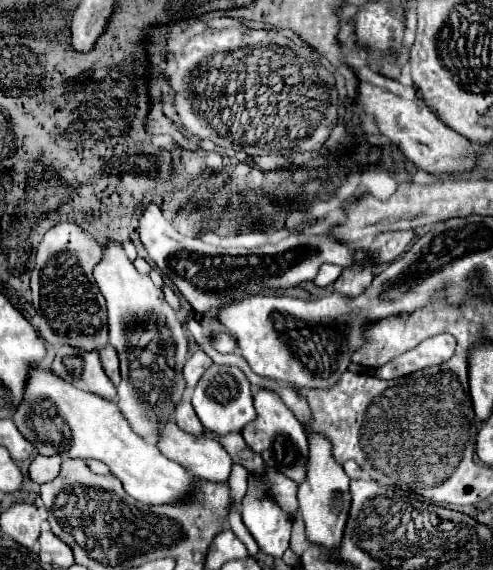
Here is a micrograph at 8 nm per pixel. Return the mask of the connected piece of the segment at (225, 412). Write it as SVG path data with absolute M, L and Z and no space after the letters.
M211 364L201 380L197 382L193 390L193 400L191 400L201 424L213 432L227 434L227 432L239 432L247 422L255 418L255 408L253 408L253 398L251 398L251 384L245 378L245 374L235 368L235 366L219 366Z

